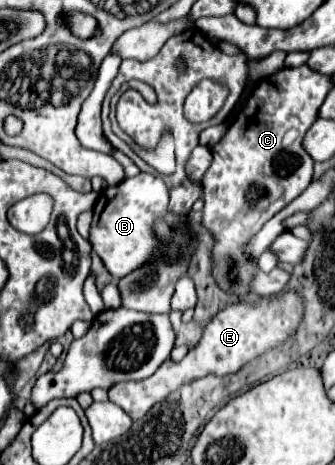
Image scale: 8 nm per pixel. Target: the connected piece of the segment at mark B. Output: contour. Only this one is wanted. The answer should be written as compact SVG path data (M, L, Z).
M139 173L137 177L125 179L117 187L107 187L103 191L93 211L89 241L93 245L93 251L99 253L105 267L115 279L125 277L127 273L141 267L157 251L163 249L151 225L157 217L167 219L167 203L169 203L169 193L163 179L147 173Z

